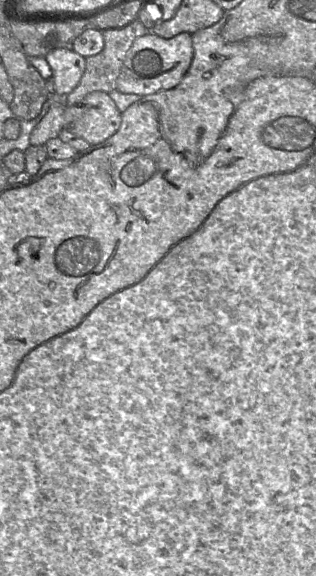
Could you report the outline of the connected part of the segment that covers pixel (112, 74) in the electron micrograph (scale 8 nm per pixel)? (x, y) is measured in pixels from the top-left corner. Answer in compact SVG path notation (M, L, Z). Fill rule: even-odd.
M138 19L122 28L103 30L103 50L86 58L85 72L79 84L63 97L65 105L74 105L93 91L109 93L115 90L116 80L134 40L148 31Z

